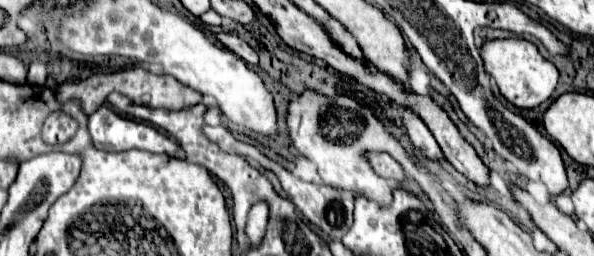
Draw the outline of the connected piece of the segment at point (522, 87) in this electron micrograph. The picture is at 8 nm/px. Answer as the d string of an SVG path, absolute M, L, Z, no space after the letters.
M492 40L482 46L482 58L488 74L496 80L502 96L518 108L536 108L546 102L558 84L558 70L528 40Z

